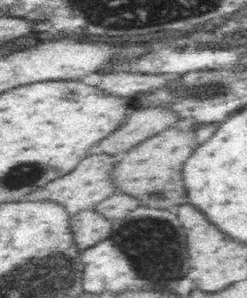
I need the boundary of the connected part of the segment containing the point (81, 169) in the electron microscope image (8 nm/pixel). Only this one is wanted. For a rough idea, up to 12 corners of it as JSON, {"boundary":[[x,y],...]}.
{"boundary":[[83,158],[75,170],[25,200],[65,206],[73,216],[115,193],[113,158]]}

